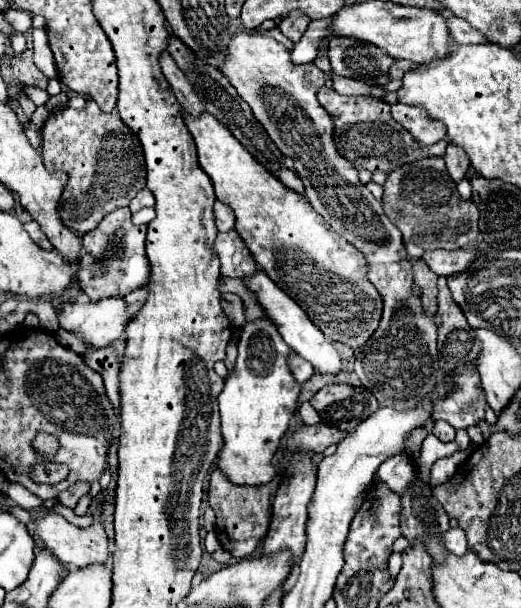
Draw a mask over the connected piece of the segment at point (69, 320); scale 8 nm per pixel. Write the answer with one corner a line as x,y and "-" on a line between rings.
124,298
100,302
64,302
58,312
60,328
78,334
94,348
110,346
118,340
130,318
126,316

